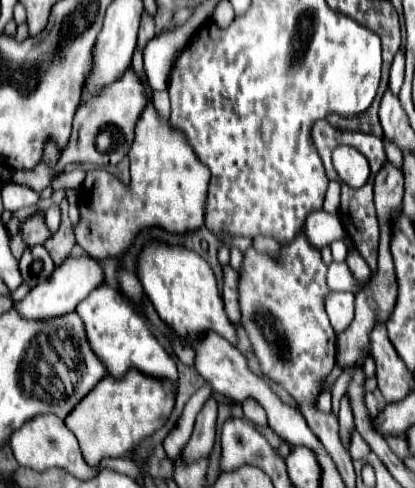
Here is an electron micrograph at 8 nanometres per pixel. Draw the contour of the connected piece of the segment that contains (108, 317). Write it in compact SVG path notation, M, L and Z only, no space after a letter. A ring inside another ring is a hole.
M99 285L95 291L91 291L77 305L75 311L83 319L83 325L87 331L87 341L91 343L91 349L95 351L95 355L99 355L99 359L103 359L103 365L107 367L107 373L111 377L119 379L129 369L139 369L145 375L177 383L175 359L167 353L158 339L147 329L147 325L133 311L133 307L119 295L117 289Z

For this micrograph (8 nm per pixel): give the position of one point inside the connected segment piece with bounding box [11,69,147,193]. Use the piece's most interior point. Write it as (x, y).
(103, 131)

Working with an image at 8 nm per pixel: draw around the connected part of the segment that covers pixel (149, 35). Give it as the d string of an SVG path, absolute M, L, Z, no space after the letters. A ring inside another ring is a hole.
M145 9L145 11L143 11L141 25L139 25L139 49L143 49L145 43L147 43L149 39L153 39L153 37L155 37L155 19L153 19L153 15Z

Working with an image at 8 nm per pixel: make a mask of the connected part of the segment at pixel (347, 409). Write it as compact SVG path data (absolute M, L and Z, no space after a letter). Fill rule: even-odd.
M343 395L341 399L341 411L339 411L339 437L341 443L345 447L345 451L349 451L349 443L351 443L351 433L355 431L355 419L351 415L351 403L347 403L347 395Z

